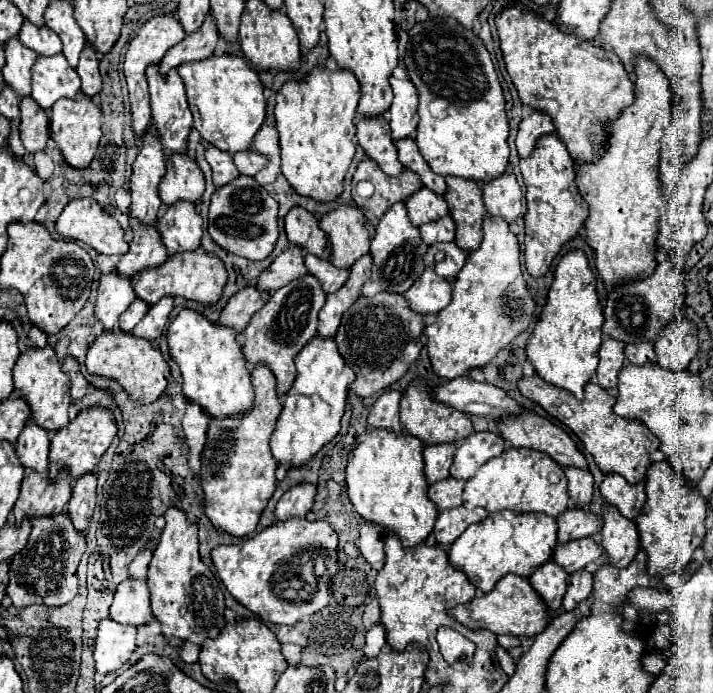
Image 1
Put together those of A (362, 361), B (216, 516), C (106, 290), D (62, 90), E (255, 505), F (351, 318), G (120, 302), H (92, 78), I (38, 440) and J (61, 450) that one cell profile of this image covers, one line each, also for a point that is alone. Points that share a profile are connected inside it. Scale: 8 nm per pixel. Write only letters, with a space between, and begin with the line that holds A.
A F
B E
C G
D
H
I
J

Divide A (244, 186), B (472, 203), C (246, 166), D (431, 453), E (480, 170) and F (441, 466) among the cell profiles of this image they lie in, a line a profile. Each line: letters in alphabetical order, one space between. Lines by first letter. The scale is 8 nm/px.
A
B
C
D F
E

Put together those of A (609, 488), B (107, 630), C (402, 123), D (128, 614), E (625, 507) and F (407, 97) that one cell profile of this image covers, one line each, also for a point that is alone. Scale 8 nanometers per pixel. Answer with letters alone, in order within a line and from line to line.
A E
B
C F
D

